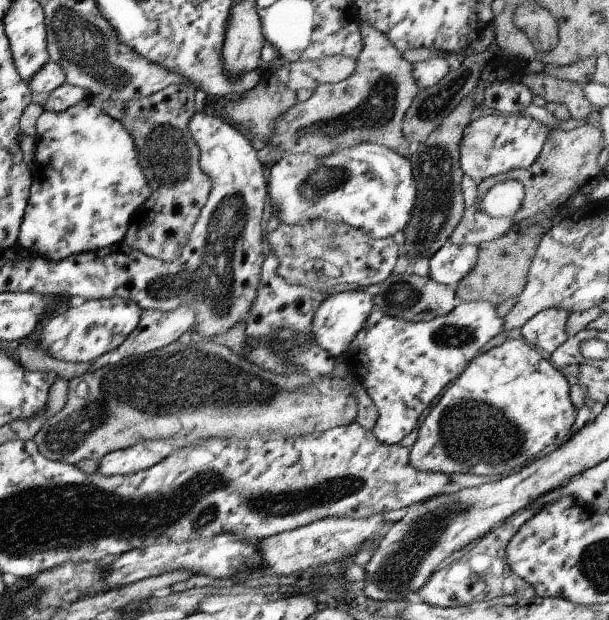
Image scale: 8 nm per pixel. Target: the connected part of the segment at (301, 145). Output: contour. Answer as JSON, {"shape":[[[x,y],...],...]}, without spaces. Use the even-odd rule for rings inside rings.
{"shape":[[[360,20],[359,24],[363,36],[363,49],[356,60],[356,71],[343,83],[318,85],[310,99],[290,107],[284,115],[276,119],[273,143],[282,145],[286,153],[331,155],[360,143],[380,143],[408,158],[410,143],[403,135],[402,123],[414,97],[419,95],[420,91],[424,91],[424,87],[418,87],[411,75],[414,63],[404,59],[402,53],[392,45],[382,31],[372,27],[368,21]]]}

